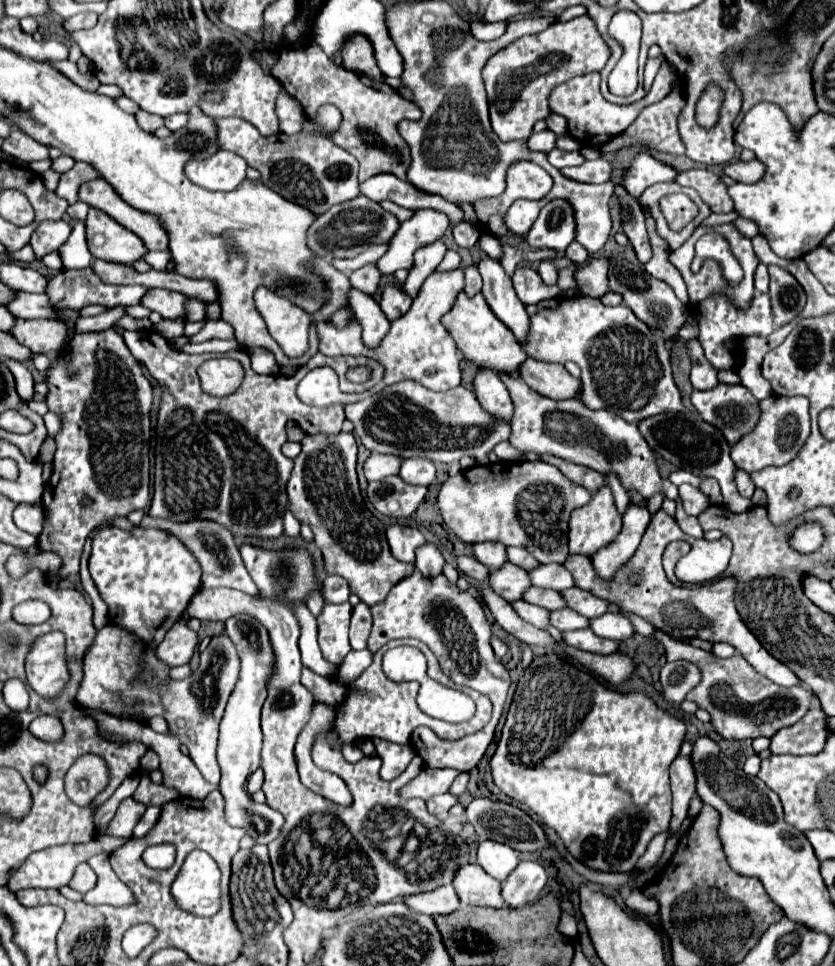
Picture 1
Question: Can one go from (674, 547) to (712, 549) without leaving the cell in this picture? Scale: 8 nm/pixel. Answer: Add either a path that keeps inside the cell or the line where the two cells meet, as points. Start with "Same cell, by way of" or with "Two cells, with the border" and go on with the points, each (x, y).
Two cells, with the border (686, 585), (676, 576), (675, 567), (677, 567), (679, 560), (686, 556), (688, 552), (690, 552), (692, 547)

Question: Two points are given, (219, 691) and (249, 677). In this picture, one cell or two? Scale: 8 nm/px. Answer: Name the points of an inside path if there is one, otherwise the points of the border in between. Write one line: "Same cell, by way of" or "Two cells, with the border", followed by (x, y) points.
Two cells, with the border (221, 771), (217, 761), (219, 727), (224, 717), (228, 700), (238, 681), (239, 669), (241, 668), (235, 644), (228, 638), (228, 635), (224, 634)

